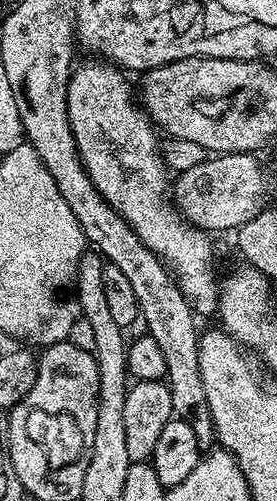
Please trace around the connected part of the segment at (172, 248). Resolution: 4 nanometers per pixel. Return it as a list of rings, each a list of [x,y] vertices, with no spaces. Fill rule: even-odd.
[[[87,60],[84,66],[76,65],[71,71],[71,83],[67,85],[67,111],[69,112],[69,124],[73,128],[73,136],[75,137],[75,143],[79,149],[79,155],[83,161],[83,167],[87,170],[87,175],[93,180],[93,184],[97,188],[97,192],[101,192],[101,196],[111,207],[117,211],[117,213],[126,220],[130,226],[132,226],[137,232],[137,236],[145,244],[145,248],[149,248],[157,255],[170,269],[173,271],[174,277],[179,283],[181,292],[187,298],[188,304],[191,305],[192,311],[196,315],[202,316],[202,314],[214,315],[219,308],[219,282],[215,274],[211,271],[211,242],[209,239],[208,231],[200,230],[198,226],[187,221],[178,210],[175,209],[172,199],[169,197],[169,167],[163,160],[161,153],[161,142],[157,135],[156,127],[153,125],[150,118],[147,116],[146,110],[138,101],[135,102],[131,99],[131,86],[127,83],[128,75],[124,73],[120,67],[106,61],[106,60]]]

